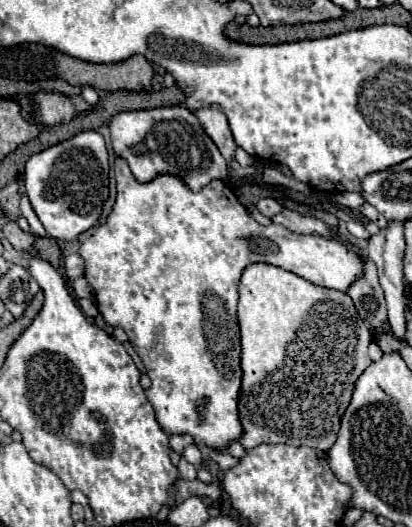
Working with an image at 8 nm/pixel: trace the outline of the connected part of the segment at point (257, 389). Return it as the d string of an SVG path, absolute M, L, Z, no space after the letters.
M253 263L239 283L239 329L241 329L241 391L239 421L243 435L239 443L245 449L261 443L285 443L295 447L331 449L337 439L339 419L349 405L357 377L371 365L367 347L373 339L369 325L359 317L349 295L313 285L285 269Z

